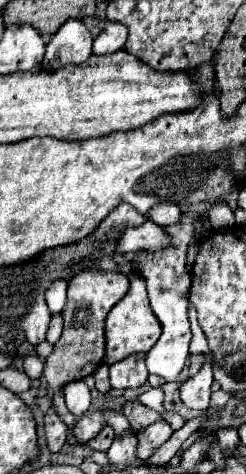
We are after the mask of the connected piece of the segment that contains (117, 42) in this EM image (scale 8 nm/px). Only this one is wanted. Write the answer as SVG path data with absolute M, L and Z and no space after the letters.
M106 22L104 30L94 38L94 54L112 54L122 50L128 38L128 28L118 22Z

